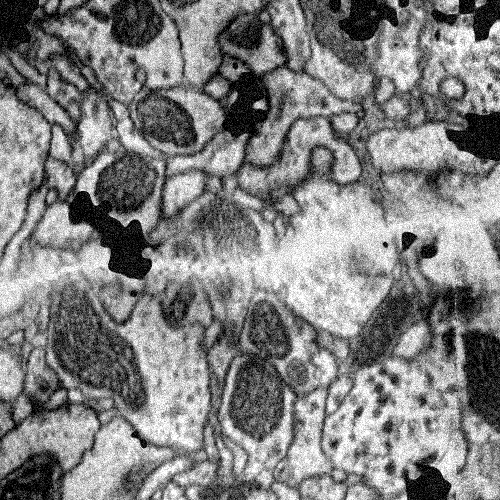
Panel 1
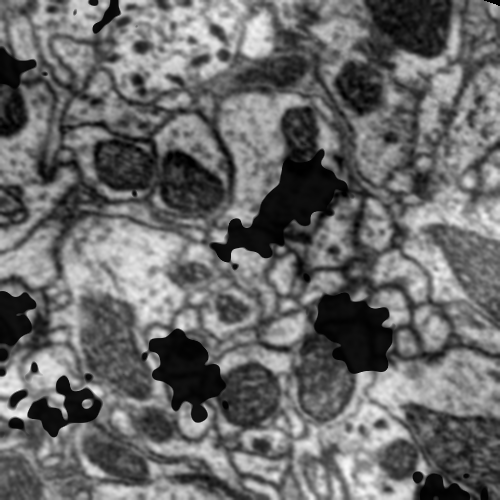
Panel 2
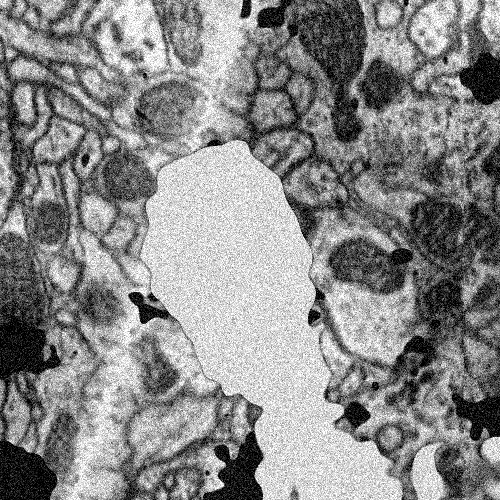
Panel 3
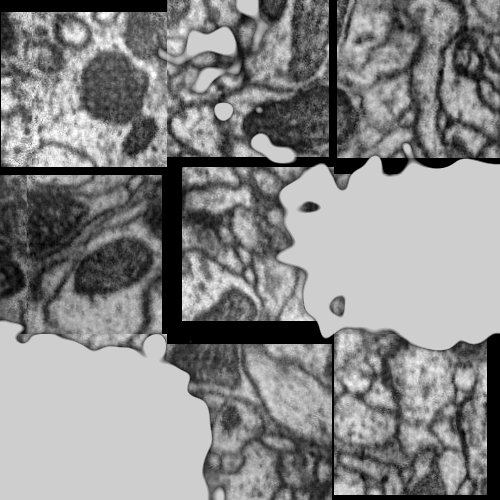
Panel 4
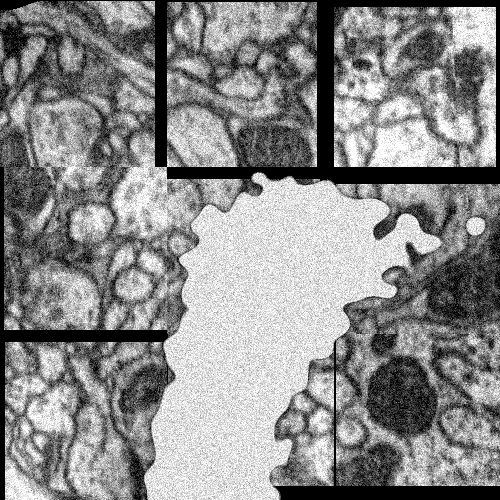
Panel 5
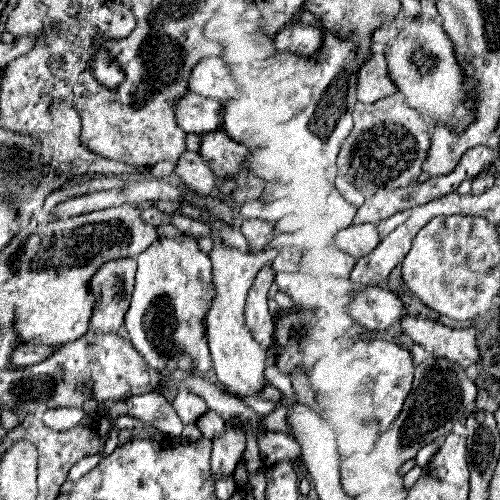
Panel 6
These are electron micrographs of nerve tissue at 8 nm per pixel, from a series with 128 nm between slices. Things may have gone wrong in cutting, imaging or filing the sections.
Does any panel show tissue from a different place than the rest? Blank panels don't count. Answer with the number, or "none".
none

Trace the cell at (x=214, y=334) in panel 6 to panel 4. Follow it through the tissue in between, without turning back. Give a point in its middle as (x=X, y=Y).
(x=313, y=413)

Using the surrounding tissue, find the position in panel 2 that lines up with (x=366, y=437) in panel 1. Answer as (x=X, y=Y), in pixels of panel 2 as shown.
(x=142, y=53)

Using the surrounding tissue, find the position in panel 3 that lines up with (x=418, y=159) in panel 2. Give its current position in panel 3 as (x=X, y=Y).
(x=401, y=151)

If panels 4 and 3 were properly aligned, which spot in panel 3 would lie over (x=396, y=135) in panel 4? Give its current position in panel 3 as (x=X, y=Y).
(x=111, y=132)

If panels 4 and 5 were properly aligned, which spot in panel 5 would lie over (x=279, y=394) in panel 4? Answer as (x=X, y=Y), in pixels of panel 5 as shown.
(x=195, y=119)

